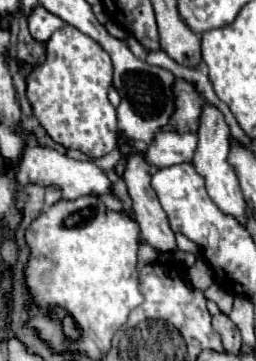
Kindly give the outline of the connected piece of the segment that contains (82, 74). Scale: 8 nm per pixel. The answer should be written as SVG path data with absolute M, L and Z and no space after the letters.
M66 25L50 37L46 43L46 61L36 65L28 75L28 89L26 97L32 105L32 111L40 125L46 129L46 133L60 145L68 149L78 149L84 155L98 159L110 153L116 147L118 141L118 121L116 121L116 109L108 101L108 89L112 85L112 61L108 53L88 35L78 31L72 25Z

